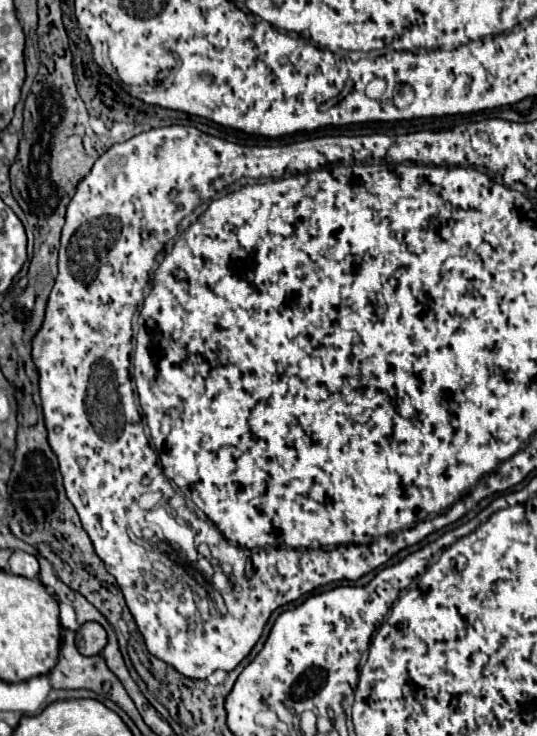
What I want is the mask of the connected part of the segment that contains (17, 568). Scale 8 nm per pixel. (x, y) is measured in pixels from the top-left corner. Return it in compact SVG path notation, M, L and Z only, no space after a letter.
M14 551L8 565L10 565L10 573L14 573L14 575L26 577L26 579L36 579L38 577L38 561L30 553Z

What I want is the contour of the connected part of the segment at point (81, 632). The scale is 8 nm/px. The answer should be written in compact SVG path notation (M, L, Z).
M84 623L76 631L76 647L82 655L98 655L106 645L106 631L100 623Z

